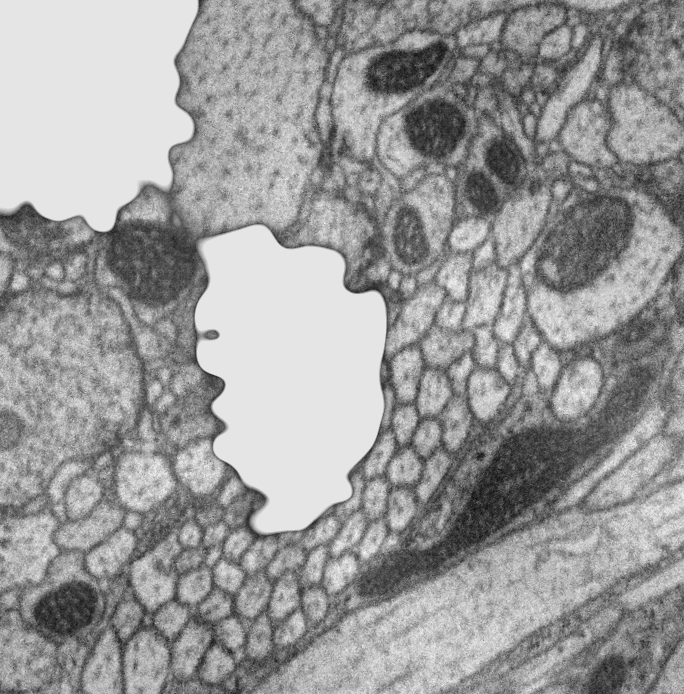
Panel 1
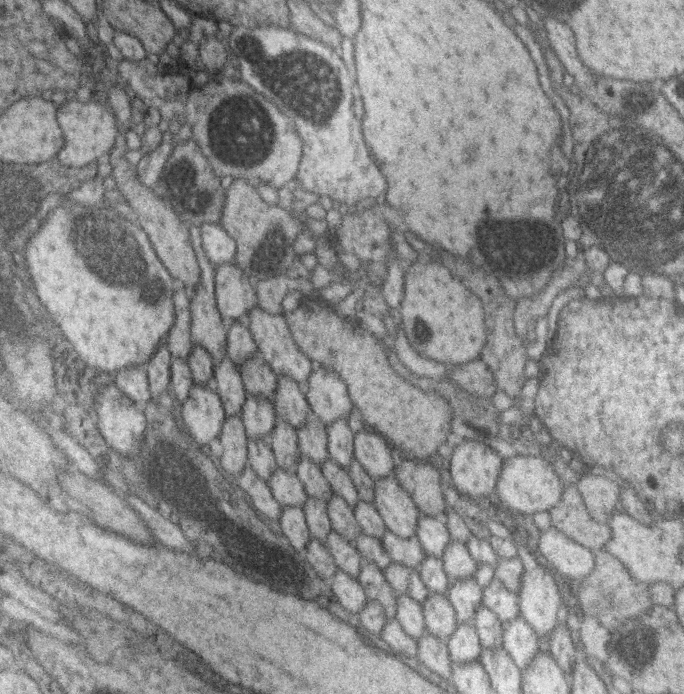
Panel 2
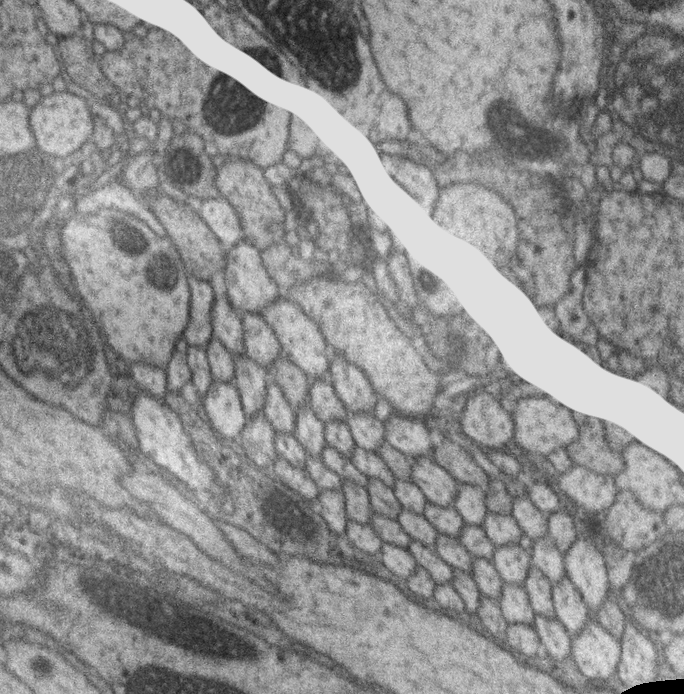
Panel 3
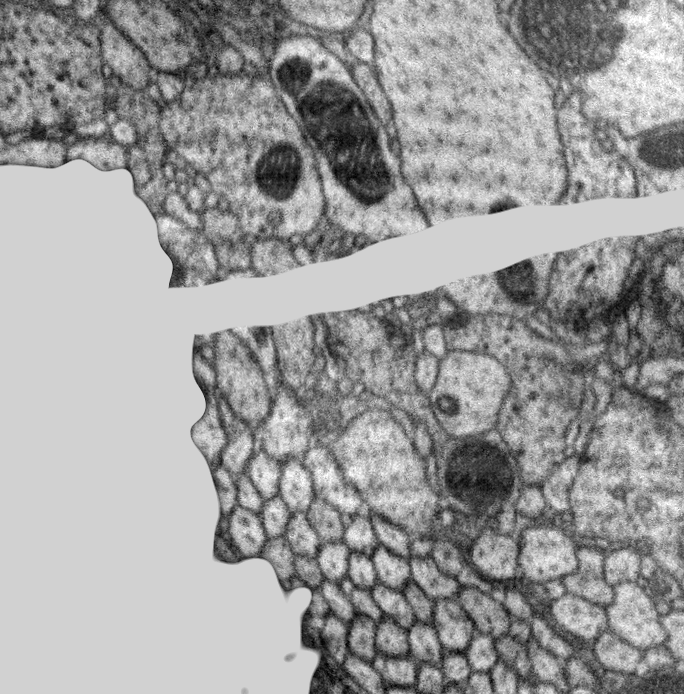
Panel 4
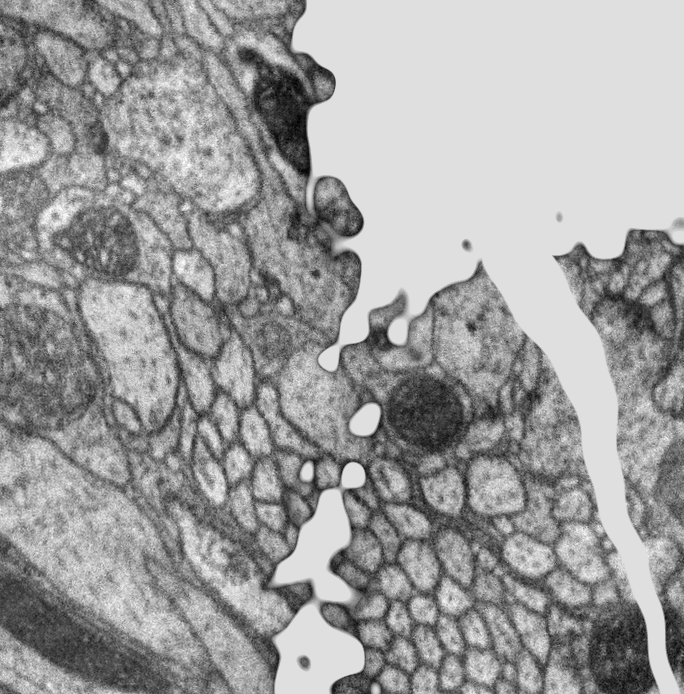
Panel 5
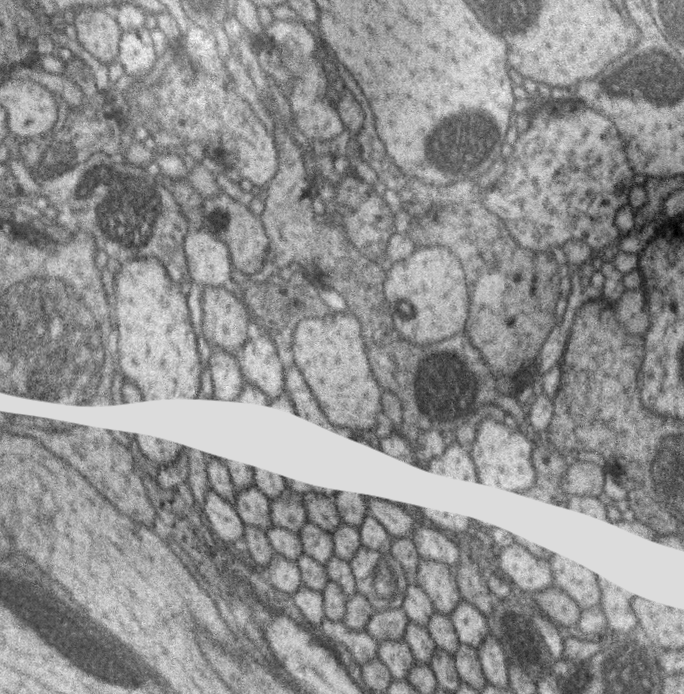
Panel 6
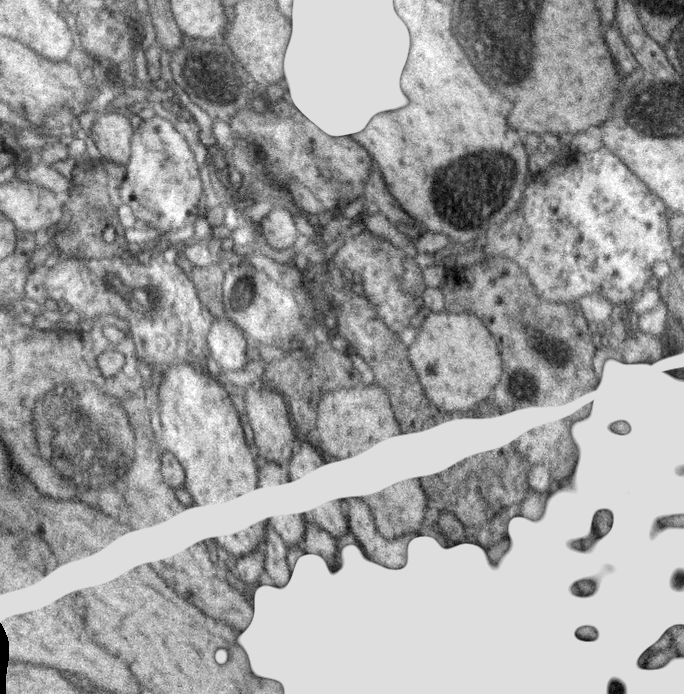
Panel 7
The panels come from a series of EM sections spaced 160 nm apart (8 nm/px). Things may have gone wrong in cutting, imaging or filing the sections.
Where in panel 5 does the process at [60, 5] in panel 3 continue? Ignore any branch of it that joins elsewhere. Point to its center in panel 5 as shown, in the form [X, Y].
[63, 59]

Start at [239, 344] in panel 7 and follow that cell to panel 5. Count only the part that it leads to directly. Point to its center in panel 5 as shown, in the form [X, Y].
[190, 268]

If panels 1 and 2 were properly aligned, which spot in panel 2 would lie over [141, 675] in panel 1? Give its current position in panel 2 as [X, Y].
[542, 675]

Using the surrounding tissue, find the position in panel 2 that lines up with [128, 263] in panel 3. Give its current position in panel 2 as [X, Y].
[119, 285]

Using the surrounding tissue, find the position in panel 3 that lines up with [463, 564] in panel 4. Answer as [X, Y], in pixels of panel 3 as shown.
[451, 439]

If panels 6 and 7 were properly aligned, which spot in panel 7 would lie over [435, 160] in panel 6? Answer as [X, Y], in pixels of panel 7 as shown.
[456, 218]

